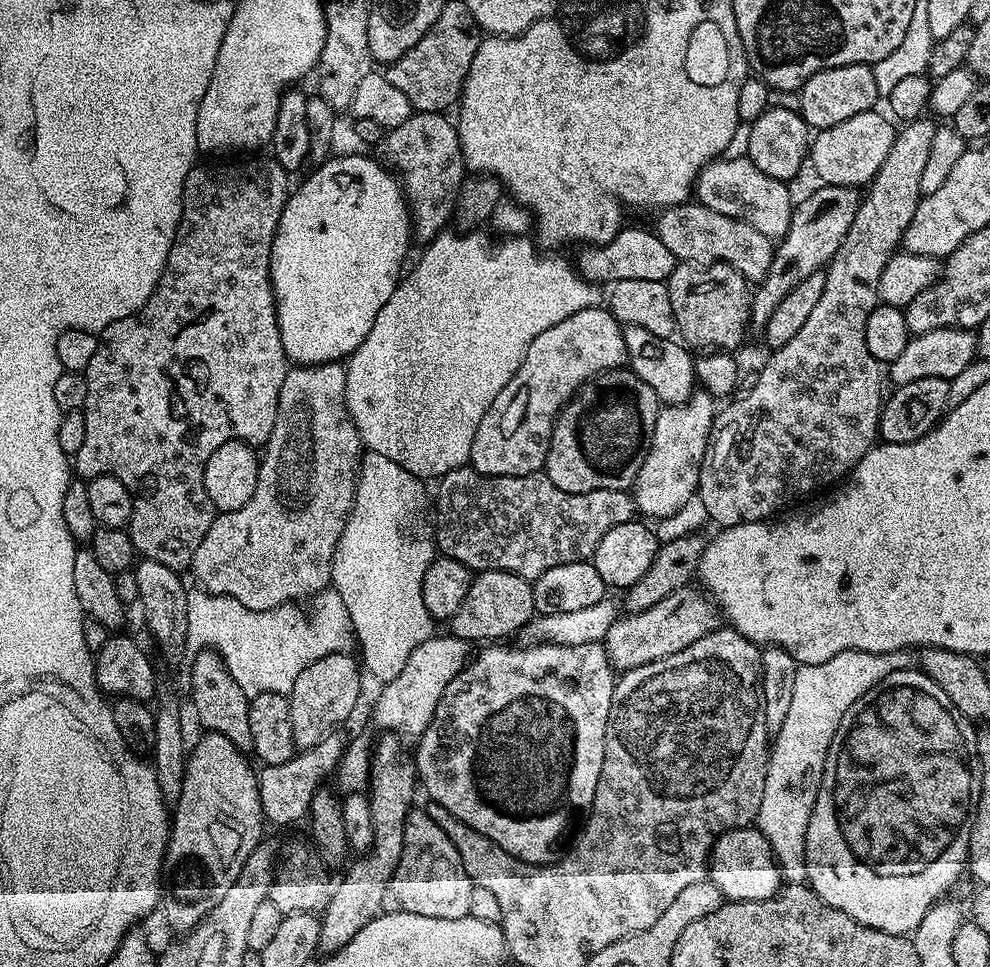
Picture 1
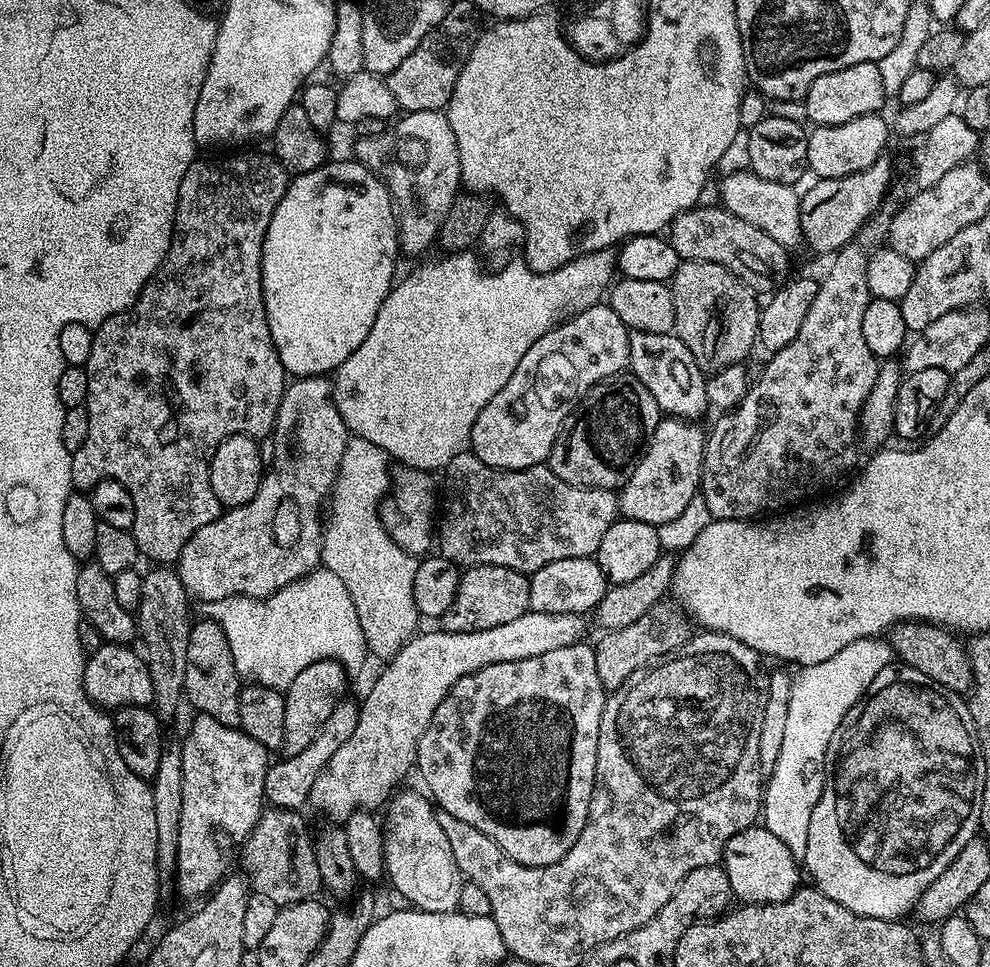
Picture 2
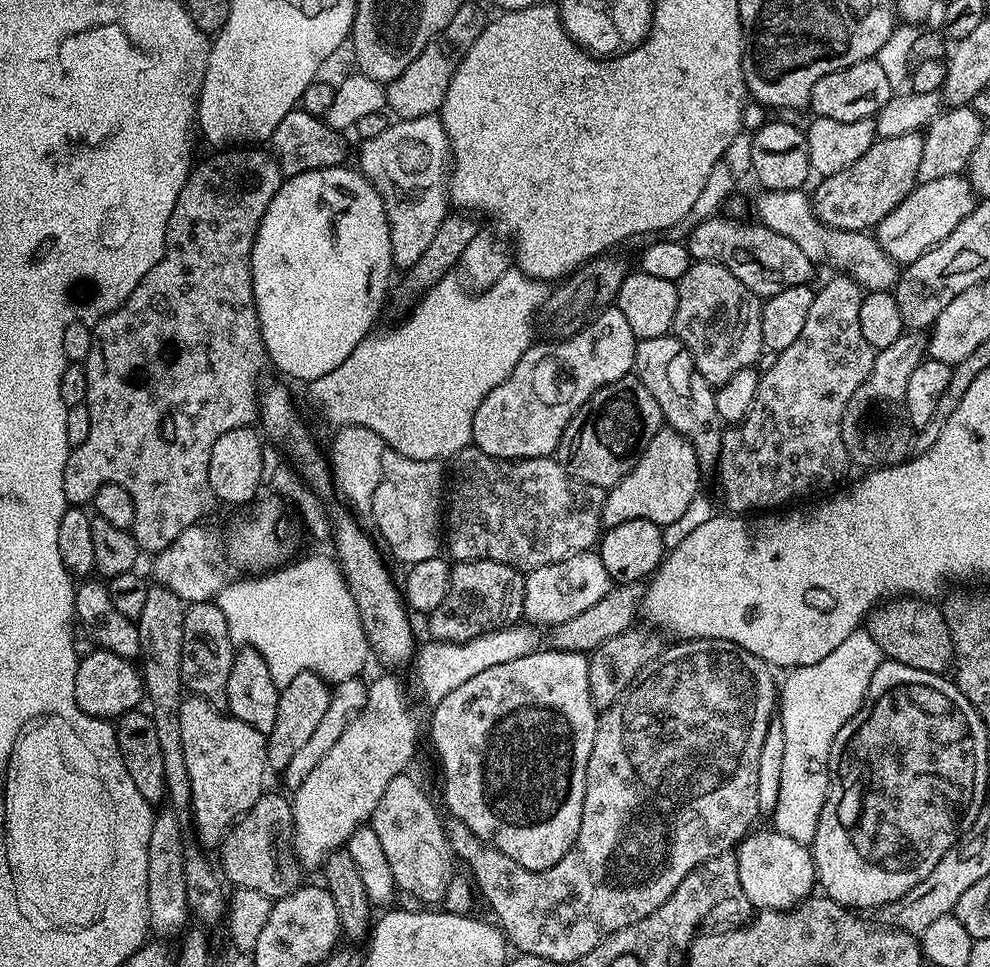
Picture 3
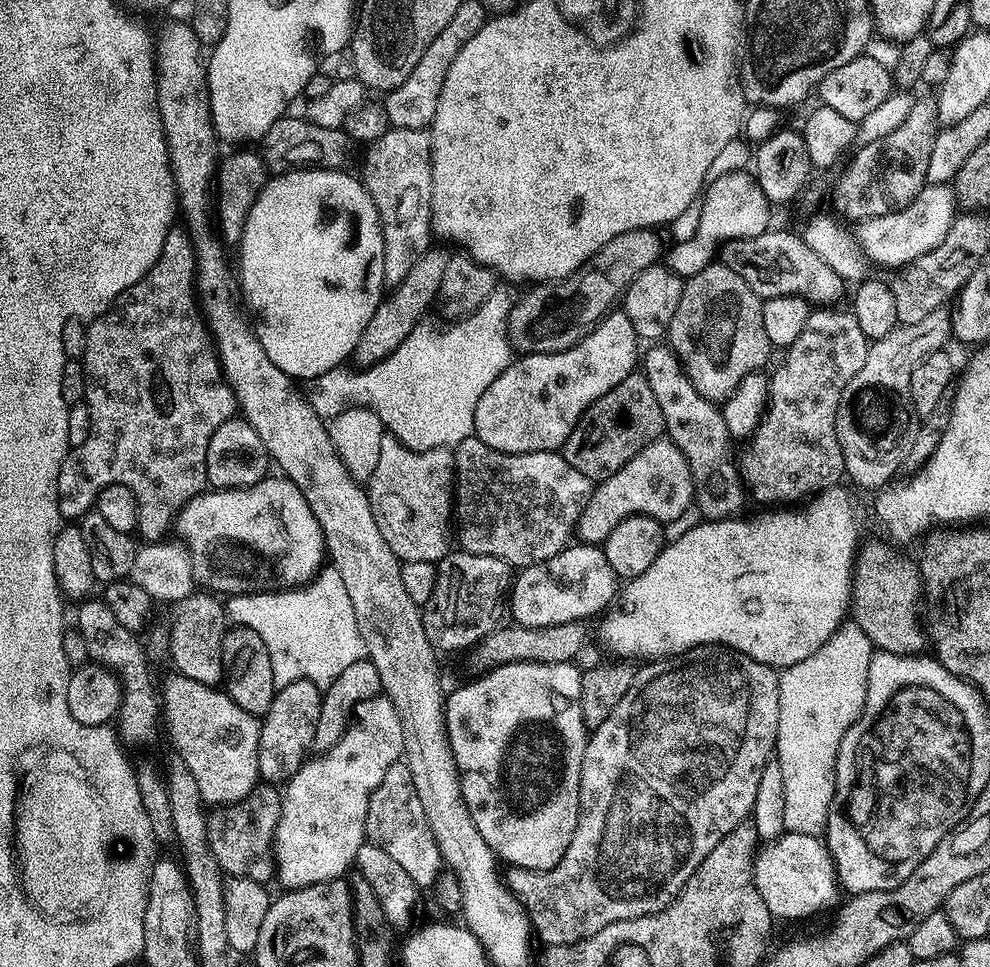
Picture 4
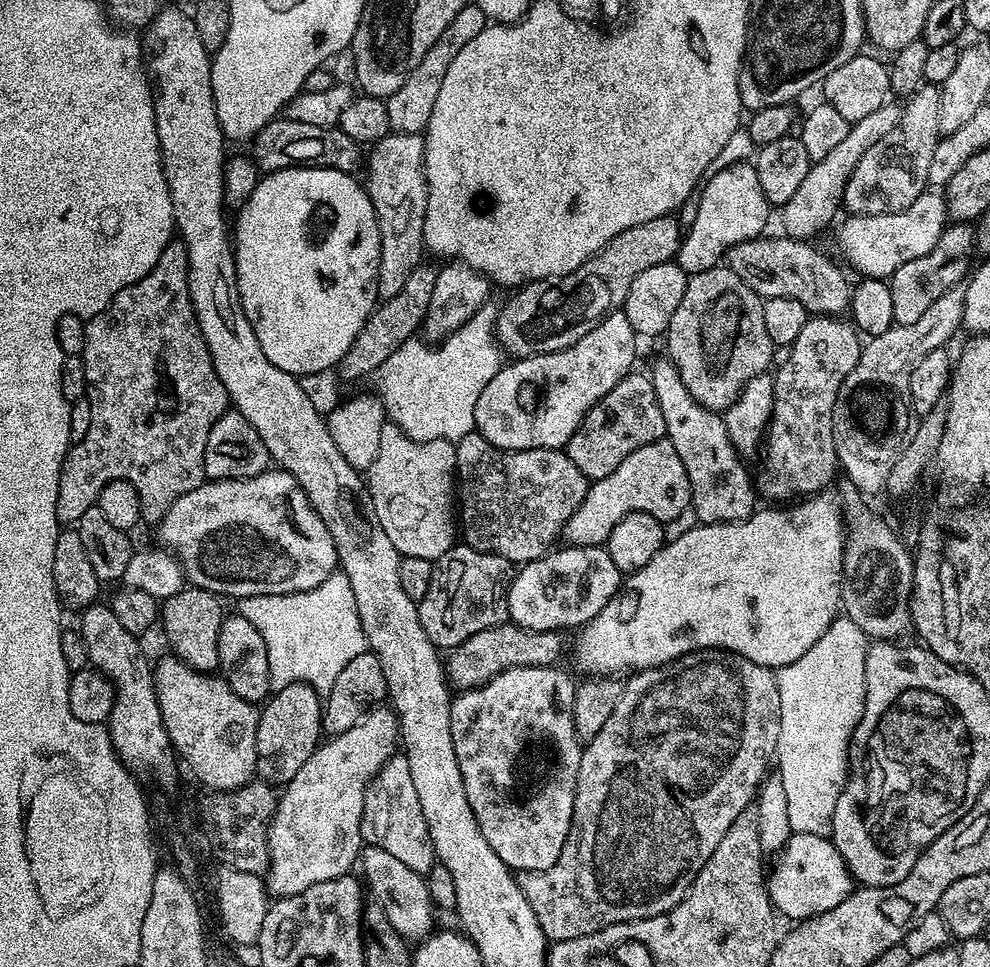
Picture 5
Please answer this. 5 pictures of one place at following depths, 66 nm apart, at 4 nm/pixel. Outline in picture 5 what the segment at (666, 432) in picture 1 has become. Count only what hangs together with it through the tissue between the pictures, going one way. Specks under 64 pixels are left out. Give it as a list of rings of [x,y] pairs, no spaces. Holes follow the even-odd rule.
[[[666,438],[655,440],[650,446],[634,450],[614,474],[606,474],[606,478],[589,483],[588,493],[566,521],[562,536],[569,545],[577,548],[604,546],[608,543],[610,530],[614,530],[626,514],[645,512],[663,522],[682,514],[691,502],[690,478],[686,466],[682,466],[682,458],[678,458],[678,450],[674,450]]]

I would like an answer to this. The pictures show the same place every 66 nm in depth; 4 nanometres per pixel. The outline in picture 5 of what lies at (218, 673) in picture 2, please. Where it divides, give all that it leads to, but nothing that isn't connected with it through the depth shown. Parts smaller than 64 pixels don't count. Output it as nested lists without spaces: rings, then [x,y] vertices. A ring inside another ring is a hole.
[[[185,586],[169,595],[163,601],[159,619],[164,624],[164,632],[168,635],[168,644],[176,659],[189,664],[195,672],[215,673],[220,667],[218,662],[218,630],[226,615],[220,609],[221,601],[216,593],[205,588]]]

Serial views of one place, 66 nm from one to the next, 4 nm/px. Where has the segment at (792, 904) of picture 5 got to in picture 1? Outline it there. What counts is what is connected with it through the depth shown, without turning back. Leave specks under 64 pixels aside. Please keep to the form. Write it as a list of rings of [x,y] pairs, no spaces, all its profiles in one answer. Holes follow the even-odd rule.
[[[759,827],[731,828],[716,837],[710,857],[710,879],[718,886],[725,901],[765,900],[776,895],[782,887],[780,868]]]

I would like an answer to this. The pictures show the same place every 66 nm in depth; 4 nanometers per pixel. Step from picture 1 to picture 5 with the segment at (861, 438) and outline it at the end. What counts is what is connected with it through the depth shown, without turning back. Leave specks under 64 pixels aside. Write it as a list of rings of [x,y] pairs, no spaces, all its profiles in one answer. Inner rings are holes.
[[[812,316],[787,349],[788,357],[774,372],[772,416],[762,441],[764,461],[760,464],[760,473],[754,476],[759,495],[768,499],[765,501],[808,498],[823,493],[827,489],[824,487],[837,479],[832,429],[834,402],[838,390],[842,390],[842,382],[846,382],[850,370],[858,366],[861,347],[862,336],[855,324],[840,316]]]

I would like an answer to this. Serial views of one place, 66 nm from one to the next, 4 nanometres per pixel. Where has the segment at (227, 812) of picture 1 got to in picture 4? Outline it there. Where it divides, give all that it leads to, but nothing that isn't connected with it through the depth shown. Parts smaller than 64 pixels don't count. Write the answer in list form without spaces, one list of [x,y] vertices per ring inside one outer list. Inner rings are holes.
[[[179,674],[172,676],[162,690],[166,728],[168,724],[172,746],[194,774],[205,805],[231,806],[245,800],[260,780],[260,720],[235,704],[227,691],[211,684],[194,682],[194,678]]]

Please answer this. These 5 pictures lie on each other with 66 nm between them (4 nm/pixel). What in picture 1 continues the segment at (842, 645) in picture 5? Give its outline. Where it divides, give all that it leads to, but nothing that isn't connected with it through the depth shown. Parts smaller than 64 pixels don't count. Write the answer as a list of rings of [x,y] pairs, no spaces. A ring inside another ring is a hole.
[[[846,650],[826,658],[826,662],[801,664],[794,674],[794,695],[790,711],[782,730],[774,733],[768,754],[766,782],[762,790],[762,806],[755,823],[760,833],[770,842],[781,877],[790,884],[807,881],[806,874],[806,826],[810,826],[810,814],[818,798],[820,783],[824,777],[824,763],[834,734],[846,718],[846,710],[866,694],[886,674],[894,674],[903,668],[911,668],[914,656],[911,651],[870,654],[862,650]]]

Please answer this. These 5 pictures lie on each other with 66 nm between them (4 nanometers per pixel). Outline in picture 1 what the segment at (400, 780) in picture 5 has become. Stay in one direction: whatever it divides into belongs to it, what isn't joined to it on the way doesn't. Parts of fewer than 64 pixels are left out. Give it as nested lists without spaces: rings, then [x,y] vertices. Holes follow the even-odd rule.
[[[413,810],[409,812],[404,823],[404,841],[402,842],[402,856],[392,876],[390,885],[391,895],[403,911],[410,914],[426,914],[426,918],[462,918],[470,913],[470,894],[474,885],[470,874],[466,874],[466,866],[462,866],[462,858],[458,858],[458,850],[450,838],[428,816],[427,811]]]

